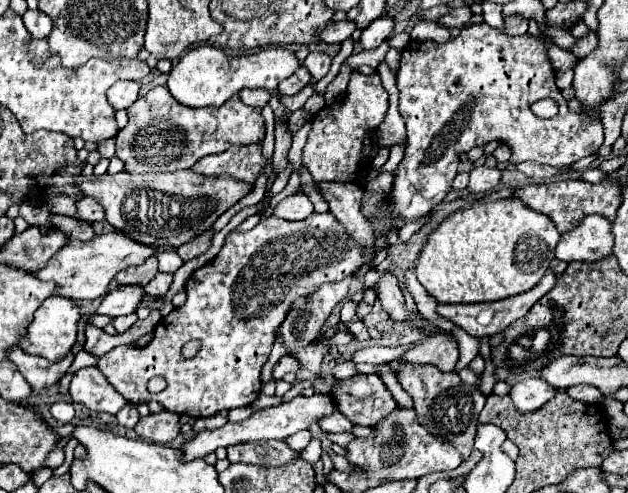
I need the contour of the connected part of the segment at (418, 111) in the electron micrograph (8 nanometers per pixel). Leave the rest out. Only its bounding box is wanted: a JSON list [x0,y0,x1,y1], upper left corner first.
[385,22,603,222]

